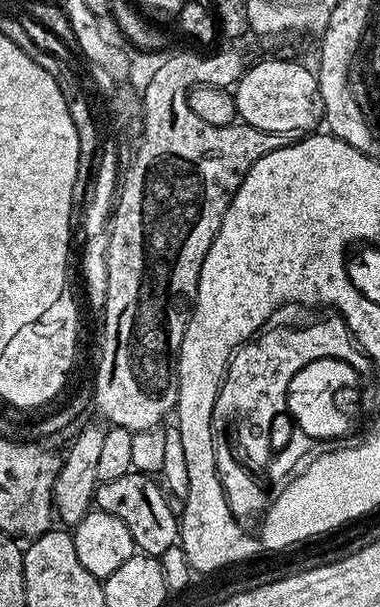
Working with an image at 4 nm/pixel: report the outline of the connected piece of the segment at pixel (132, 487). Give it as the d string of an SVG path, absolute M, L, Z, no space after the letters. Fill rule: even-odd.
M136 471L121 475L121 479L100 481L95 488L94 504L97 508L109 515L117 515L117 519L129 527L129 535L133 535L136 550L150 557L162 558L163 553L176 548L179 540L177 513L171 510L170 503L164 486L154 476Z

